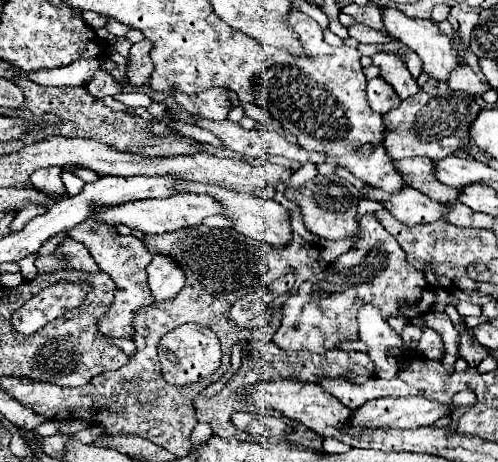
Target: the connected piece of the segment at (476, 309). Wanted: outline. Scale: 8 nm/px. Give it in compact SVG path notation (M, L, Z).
M459 301L455 307L461 317L482 315L482 307L477 304Z

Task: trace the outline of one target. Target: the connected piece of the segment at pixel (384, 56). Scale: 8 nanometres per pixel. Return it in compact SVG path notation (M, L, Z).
M377 52L372 56L372 61L381 72L379 76L387 80L387 84L391 84L401 98L409 98L411 94L417 92L417 80L409 74L401 56L395 56L389 52Z

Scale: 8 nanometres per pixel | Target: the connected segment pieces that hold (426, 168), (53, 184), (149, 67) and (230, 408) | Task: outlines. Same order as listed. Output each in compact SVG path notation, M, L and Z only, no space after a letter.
M427 158L397 160L395 166L401 170L401 176L409 186L413 186L415 190L427 194L431 200L437 200L441 204L457 200L459 190L451 188L451 186L445 186L437 180L435 160L427 160Z
M51 166L51 168L41 168L31 176L31 184L39 188L39 192L47 192L53 200L63 198L67 194L63 182L61 182L61 168Z
M143 40L139 44L133 44L131 56L129 56L129 72L127 72L131 86L139 86L139 84L149 82L151 72L155 68L155 64L151 60L151 50L153 50L151 40Z
M217 396L217 398L209 398L209 400L195 400L193 406L197 410L197 420L209 422L215 436L221 436L221 438L237 436L239 430L235 430L235 426L231 424L231 416L233 416L233 412L239 412L243 408L243 402L221 400L221 396Z

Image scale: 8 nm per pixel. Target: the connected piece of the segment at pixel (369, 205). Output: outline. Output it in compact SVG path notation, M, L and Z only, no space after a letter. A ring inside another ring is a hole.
M360 199L359 200L359 206L358 206L358 213L357 213L357 220L360 221L360 219L367 213L371 213L377 210L383 209L383 206L381 203L378 203L376 201L368 200L368 199Z

